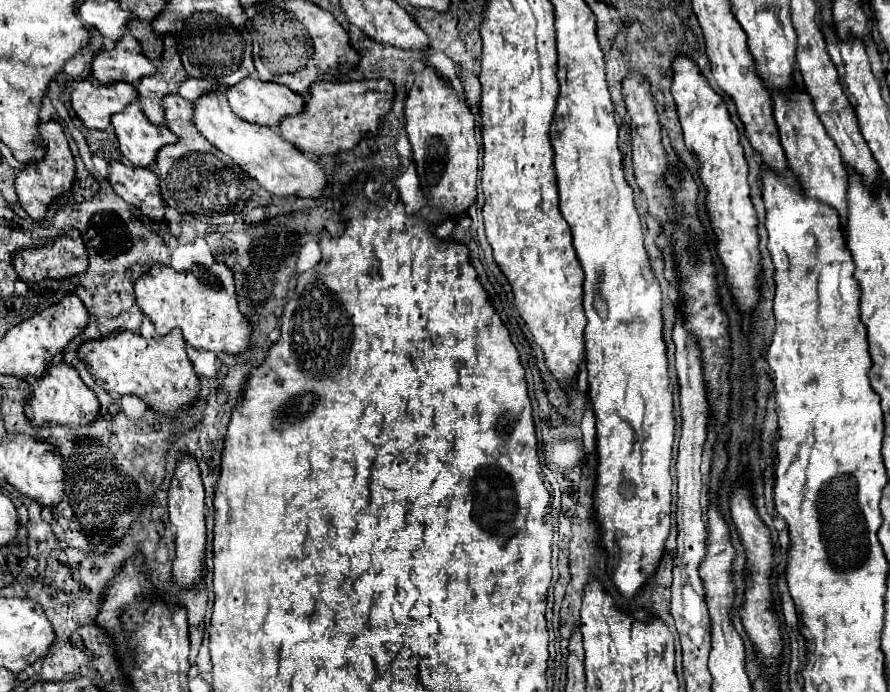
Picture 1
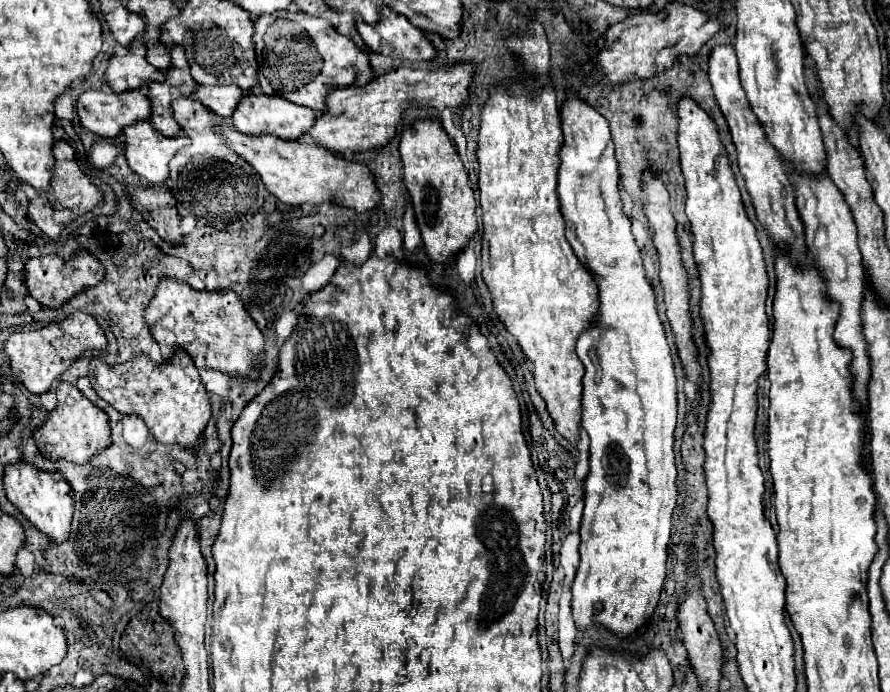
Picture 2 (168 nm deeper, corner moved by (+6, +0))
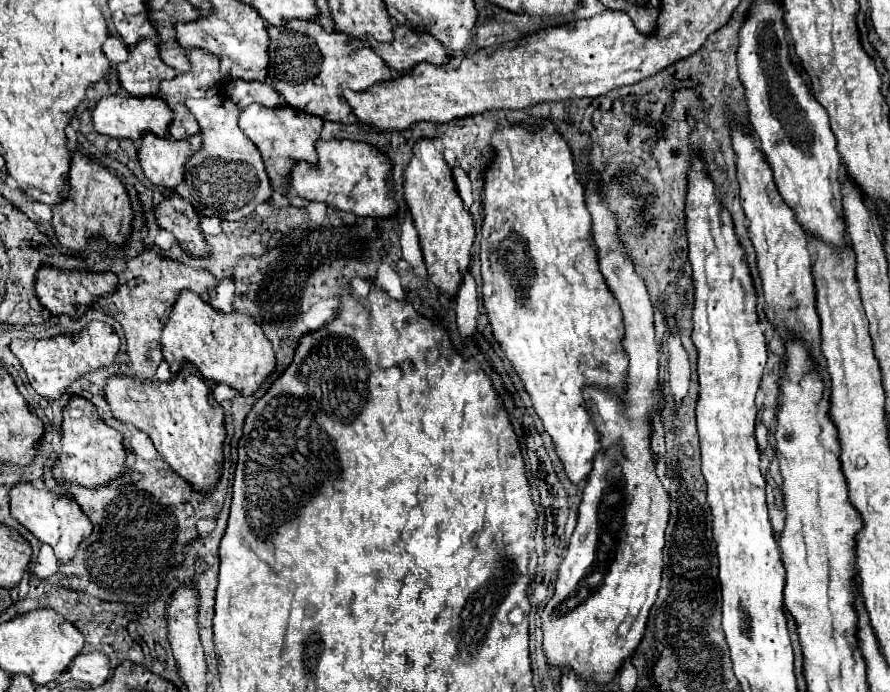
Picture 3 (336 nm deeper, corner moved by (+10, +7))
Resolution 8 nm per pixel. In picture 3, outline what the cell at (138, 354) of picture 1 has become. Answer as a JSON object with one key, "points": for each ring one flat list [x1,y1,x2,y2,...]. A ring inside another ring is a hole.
{"points":[[189,362,183,364,181,372,175,374,171,380,167,382,147,382,147,380,139,380,133,376,111,376,107,378,105,384,105,400,113,412,113,416,121,422,131,422,135,428,143,430,149,434,149,438,153,440,157,452,163,456,163,460,187,482,191,482,197,490,205,490,211,488,221,474,221,464,223,464,223,440,225,440,225,426,223,426,223,410,221,406,215,402,215,398,211,398,211,388,207,386,205,378,201,378,201,374,197,374,197,368]]}

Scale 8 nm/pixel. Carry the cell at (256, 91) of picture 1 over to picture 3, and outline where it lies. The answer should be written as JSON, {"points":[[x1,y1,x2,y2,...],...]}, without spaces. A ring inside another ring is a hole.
{"points":[[251,104,251,106,243,108,239,114,239,128,259,148,265,168,267,168,267,174,275,186,287,184,285,178,287,178,289,166,293,166,293,162,299,162,299,160,317,162,317,152,315,152,313,142,319,140,321,126,323,126,321,118,307,114,303,110,295,110,291,106,265,108,265,106]]}

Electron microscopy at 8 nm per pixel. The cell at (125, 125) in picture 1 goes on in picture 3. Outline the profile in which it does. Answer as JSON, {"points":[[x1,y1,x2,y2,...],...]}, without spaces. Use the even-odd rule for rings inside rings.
{"points":[[143,134,141,136,141,146,137,148,137,158,139,158,139,164,143,168,143,174,155,184,155,186,161,186,161,188,167,188,171,190,173,186,181,184,183,182,183,166,185,166,185,158,189,154,195,154,197,150,201,148,201,136,195,134,195,142,193,138,185,138,185,140,173,140,169,136,155,136,155,134]]}

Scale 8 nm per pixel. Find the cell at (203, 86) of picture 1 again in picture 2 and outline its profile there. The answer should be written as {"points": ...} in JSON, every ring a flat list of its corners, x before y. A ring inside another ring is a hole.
{"points":[[221,85,221,87,197,87,197,91,191,95,193,99,201,101,207,109,219,113,221,117,231,117,233,109,237,109,241,97,245,97,245,91,237,85]]}

